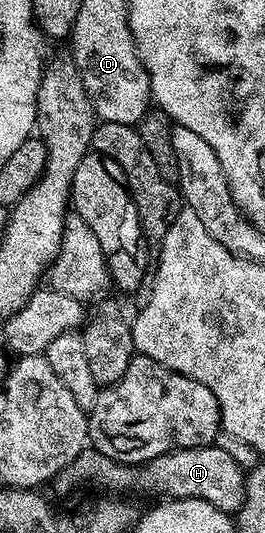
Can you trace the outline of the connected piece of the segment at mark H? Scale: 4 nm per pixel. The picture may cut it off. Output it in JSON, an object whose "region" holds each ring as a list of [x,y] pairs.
{"region":[[[219,444],[170,450],[167,454],[138,464],[118,462],[105,456],[100,450],[88,448],[82,450],[70,466],[58,475],[57,482],[63,486],[75,486],[78,482],[96,482],[107,489],[104,491],[114,492],[119,496],[163,494],[159,496],[166,496],[168,499],[196,498],[205,500],[205,504],[213,504],[213,508],[221,508],[221,512],[235,516],[243,507],[247,474],[239,467],[238,460],[229,451],[222,450]]]}

